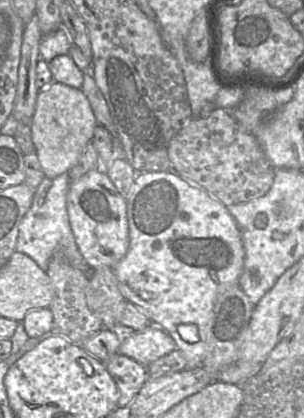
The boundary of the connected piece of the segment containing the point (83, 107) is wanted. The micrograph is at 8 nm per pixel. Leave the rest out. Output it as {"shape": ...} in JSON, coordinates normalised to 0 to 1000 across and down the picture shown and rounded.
{"shape":[[[171,196],[128,215],[99,311],[115,366],[151,426],[174,428],[220,414],[253,392],[283,349],[303,340],[319,299],[293,239],[270,213]]]}

